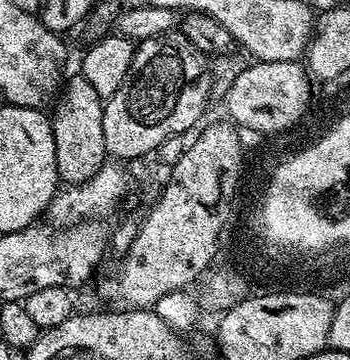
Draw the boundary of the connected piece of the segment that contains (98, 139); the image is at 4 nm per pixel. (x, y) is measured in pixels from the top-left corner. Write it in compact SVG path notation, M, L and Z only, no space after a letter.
M77 72L64 81L50 119L52 137L55 138L57 176L62 183L82 184L105 163L107 153L103 142L103 108L104 99L85 76Z

